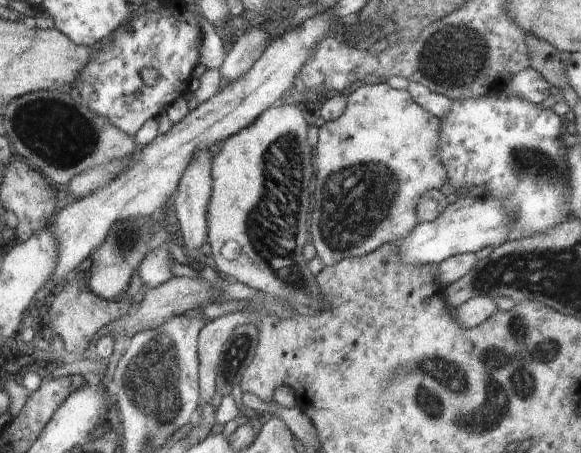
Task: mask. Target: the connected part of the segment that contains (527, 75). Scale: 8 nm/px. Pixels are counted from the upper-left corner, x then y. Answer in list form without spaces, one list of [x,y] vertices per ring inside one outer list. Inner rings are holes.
[[[529,67],[518,72],[509,82],[509,86],[502,91],[523,98],[531,104],[541,105],[541,102],[550,95],[550,87],[549,82],[535,68]]]

